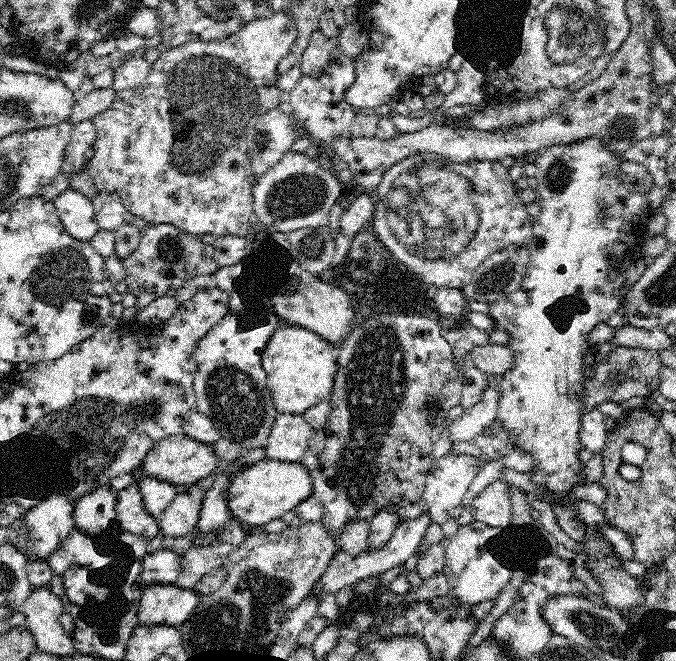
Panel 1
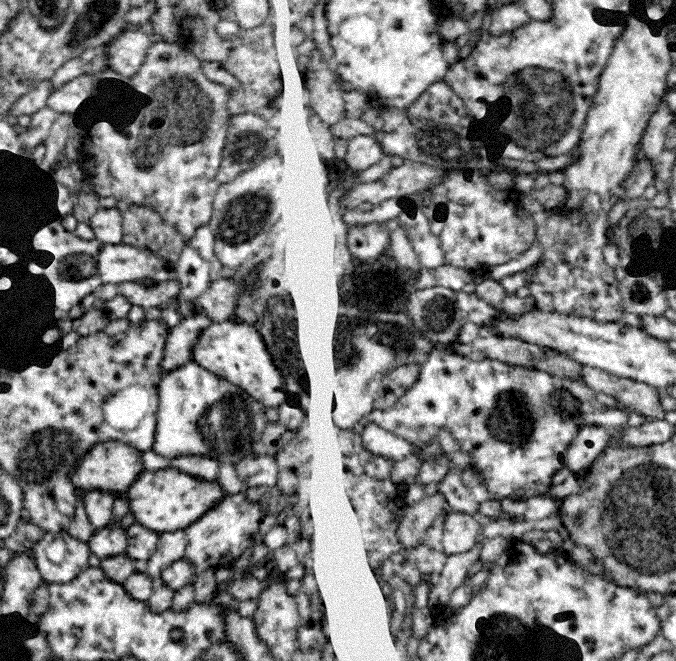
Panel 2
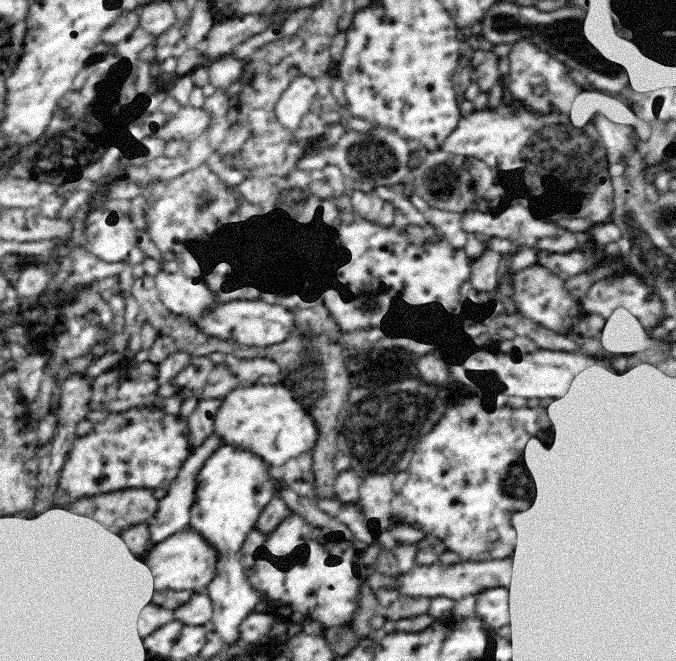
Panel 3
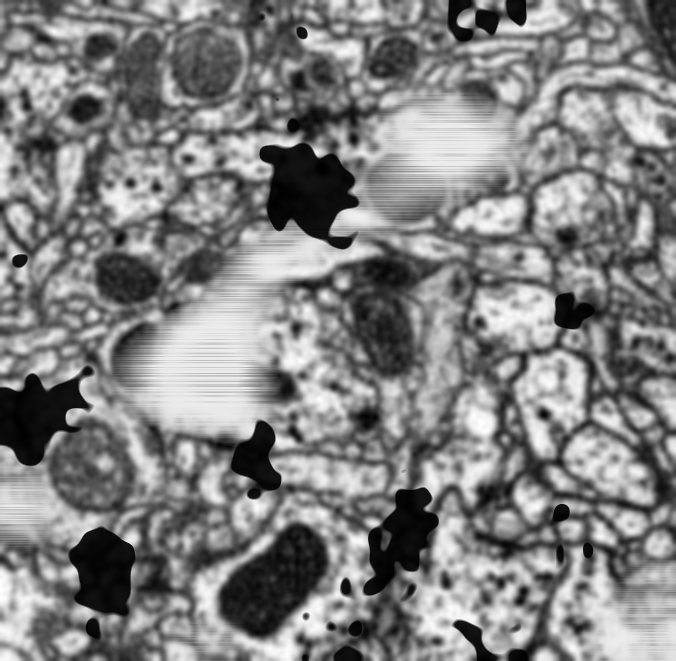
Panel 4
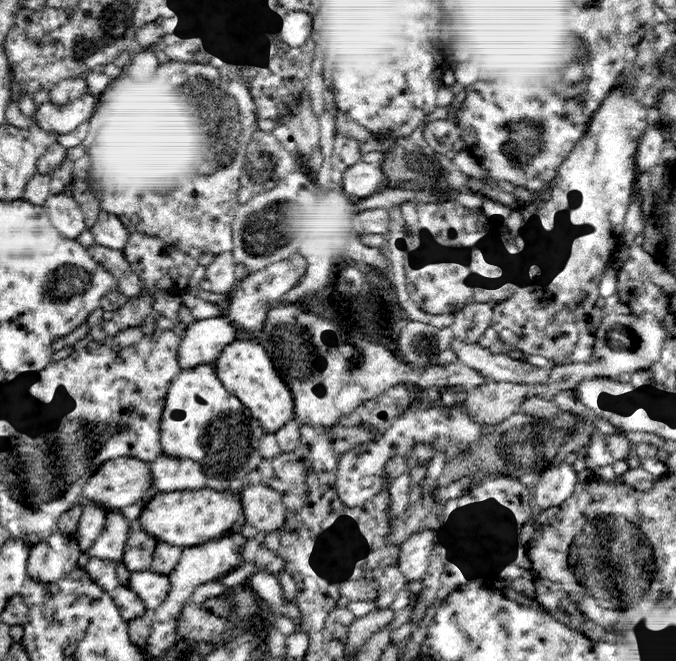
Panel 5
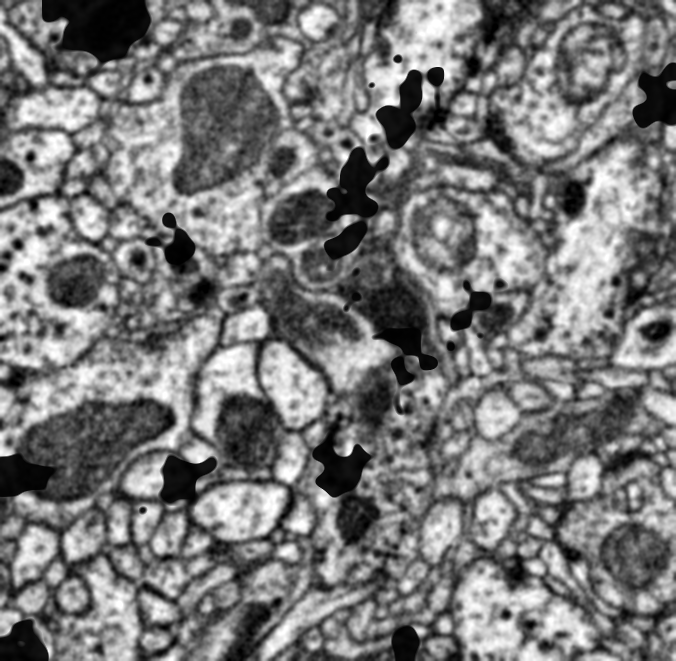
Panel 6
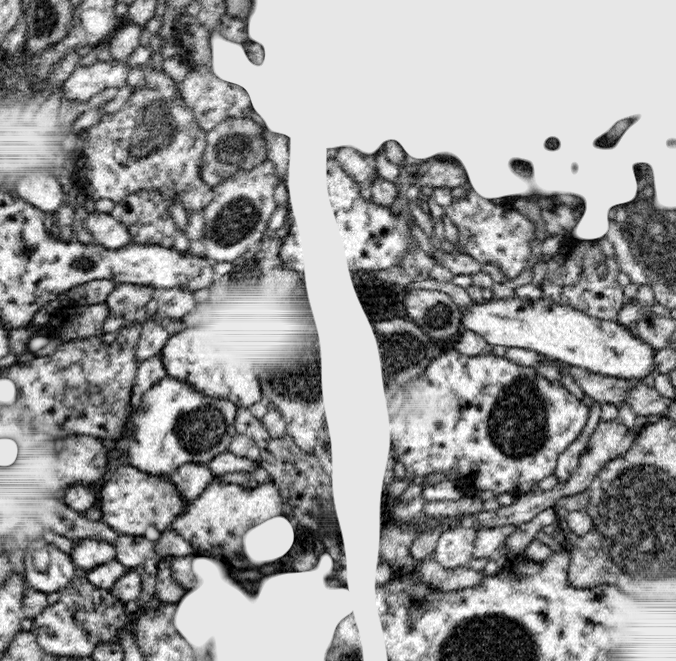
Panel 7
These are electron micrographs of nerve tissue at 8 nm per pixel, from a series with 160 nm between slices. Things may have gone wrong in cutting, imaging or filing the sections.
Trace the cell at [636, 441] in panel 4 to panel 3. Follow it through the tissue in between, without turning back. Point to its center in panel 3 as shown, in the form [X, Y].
[173, 513]

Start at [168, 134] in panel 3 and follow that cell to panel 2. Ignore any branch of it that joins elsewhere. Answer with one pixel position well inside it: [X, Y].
[70, 99]

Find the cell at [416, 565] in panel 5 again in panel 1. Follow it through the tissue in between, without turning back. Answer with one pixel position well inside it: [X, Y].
[448, 482]

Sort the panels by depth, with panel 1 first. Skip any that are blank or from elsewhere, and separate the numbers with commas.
1, 6, 5, 2, 7, 3, 4

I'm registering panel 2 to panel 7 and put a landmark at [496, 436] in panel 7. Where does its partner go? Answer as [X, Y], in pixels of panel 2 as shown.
[487, 436]

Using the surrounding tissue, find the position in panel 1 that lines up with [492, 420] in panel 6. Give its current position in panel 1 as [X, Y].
[488, 390]

